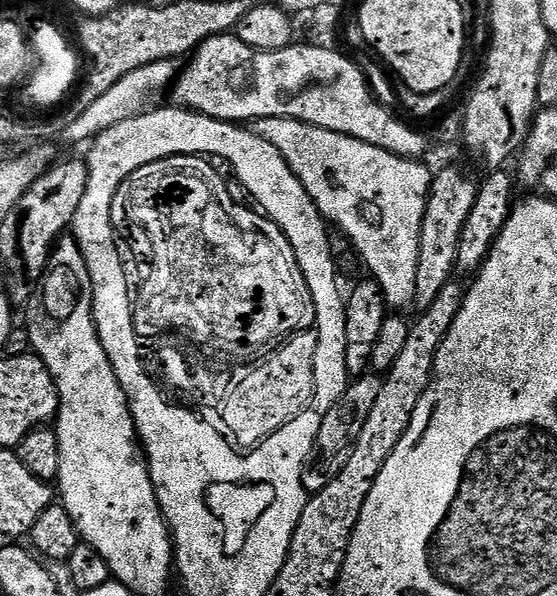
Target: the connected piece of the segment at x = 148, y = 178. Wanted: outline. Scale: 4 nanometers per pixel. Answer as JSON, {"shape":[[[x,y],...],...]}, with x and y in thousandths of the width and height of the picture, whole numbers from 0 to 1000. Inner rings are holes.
{"shape":[[[357,258],[300,262],[294,268],[269,272],[241,285],[241,292],[230,295],[212,312],[201,334],[201,379],[215,393],[230,388],[237,394],[239,406],[248,414],[259,416],[260,426],[266,428],[268,450],[259,456],[259,478],[248,487],[250,495],[273,497],[273,503],[259,503],[264,510],[287,510],[287,517],[280,517],[280,523],[287,523],[287,544],[338,544],[338,550],[352,550],[352,557],[359,557],[366,570],[395,570],[395,577],[438,577],[447,584],[465,584],[472,577],[508,572],[530,559],[549,557],[567,542],[567,508],[557,493],[557,480],[542,460],[542,446],[535,446],[531,421],[521,413],[508,386],[490,369],[481,367],[472,354],[458,347],[443,349],[417,331],[408,305],[395,297],[393,285],[381,275],[386,273],[375,272]],[[294,332],[309,332],[309,339],[302,342]]]}

